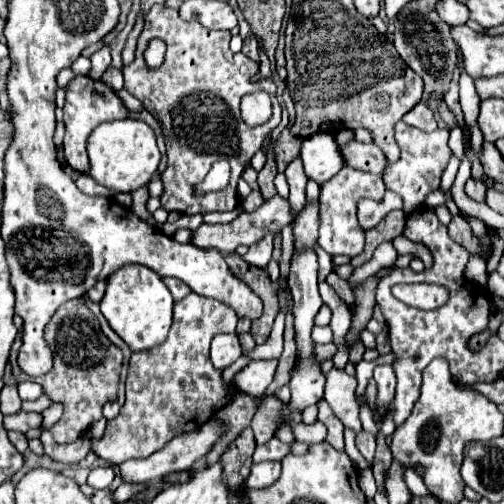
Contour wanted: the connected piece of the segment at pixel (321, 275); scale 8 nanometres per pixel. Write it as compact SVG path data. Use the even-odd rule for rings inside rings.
M318 243L314 247L314 251L317 255L319 269L318 269L318 281L325 281L327 276L333 271L332 257L324 251Z

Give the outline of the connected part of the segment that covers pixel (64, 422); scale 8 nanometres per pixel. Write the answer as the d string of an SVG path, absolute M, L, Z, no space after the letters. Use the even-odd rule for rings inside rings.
M84 298L68 300L58 308L54 320L46 326L46 342L54 352L54 368L46 376L30 380L36 380L52 402L64 406L62 418L50 428L50 432L58 444L68 444L80 438L94 420L102 418L102 406L108 400L116 400L122 352L102 334L100 324Z

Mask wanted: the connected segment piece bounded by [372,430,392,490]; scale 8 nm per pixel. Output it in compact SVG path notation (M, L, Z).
M378 430L378 440L376 440L376 456L374 456L374 462L372 462L372 472L374 472L374 478L376 478L376 486L378 490L384 488L384 470L390 466L392 462L392 454L390 454L390 446L386 444L386 436Z

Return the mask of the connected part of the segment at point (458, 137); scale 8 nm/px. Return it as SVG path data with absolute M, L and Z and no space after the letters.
M460 126L450 130L450 148L452 148L452 154L458 160L464 158L464 146L462 146L462 130L460 130Z

